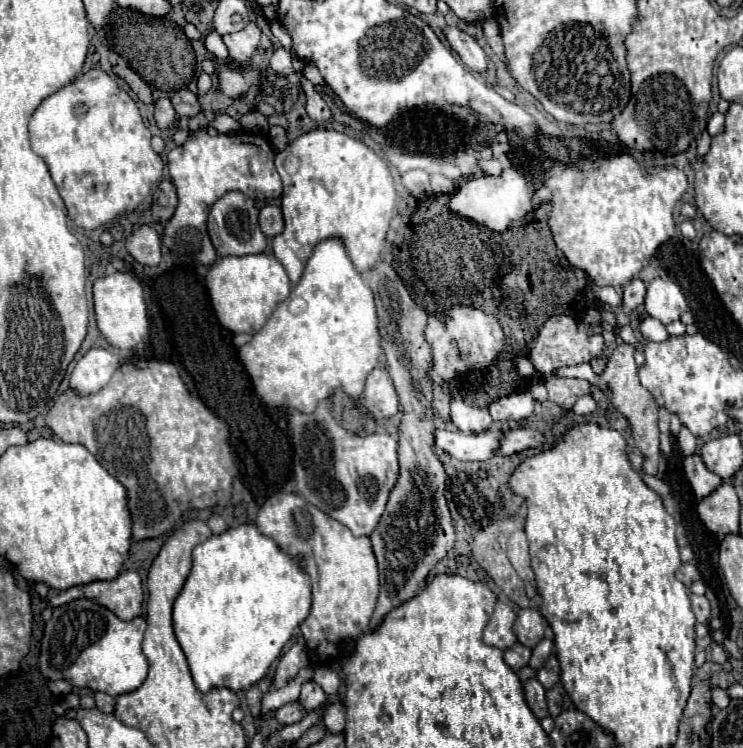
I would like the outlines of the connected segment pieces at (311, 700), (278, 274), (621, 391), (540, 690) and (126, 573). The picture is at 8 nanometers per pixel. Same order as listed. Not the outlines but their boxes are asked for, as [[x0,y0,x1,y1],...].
[[299,682,327,712],[205,254,291,334],[557,342,659,476],[525,678,547,720],[83,570,143,620]]

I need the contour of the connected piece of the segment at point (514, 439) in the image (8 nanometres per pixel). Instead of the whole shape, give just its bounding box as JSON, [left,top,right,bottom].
[497,426,543,456]

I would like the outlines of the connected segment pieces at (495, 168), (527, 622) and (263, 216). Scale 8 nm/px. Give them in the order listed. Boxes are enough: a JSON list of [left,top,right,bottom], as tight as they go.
[[477,158,501,176],[513,608,543,648],[259,204,283,238]]

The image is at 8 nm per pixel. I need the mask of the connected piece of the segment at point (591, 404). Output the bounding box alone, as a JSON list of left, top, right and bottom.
[573,396,597,414]

